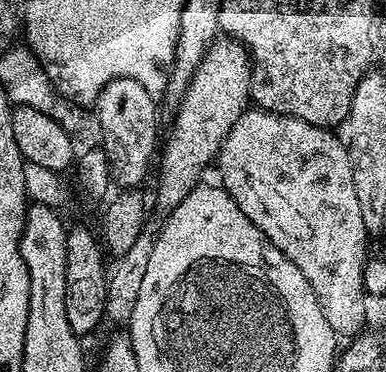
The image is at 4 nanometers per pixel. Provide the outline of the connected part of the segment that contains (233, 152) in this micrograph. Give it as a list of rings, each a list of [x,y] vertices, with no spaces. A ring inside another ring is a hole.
[[[248,110],[238,119],[236,126],[232,126],[232,130],[228,130],[228,138],[222,140],[222,148],[216,157],[216,168],[222,171],[222,176],[226,179],[224,187],[230,193],[231,198],[238,203],[240,210],[244,210],[246,217],[264,233],[267,241],[275,244],[301,270],[304,278],[308,278],[308,282],[320,302],[320,310],[324,310],[324,318],[328,318],[328,326],[332,326],[335,337],[353,338],[367,327],[364,316],[364,300],[367,295],[364,286],[364,266],[368,259],[368,253],[366,253],[368,235],[365,230],[363,215],[360,214],[359,199],[356,198],[356,189],[353,185],[352,162],[349,158],[349,150],[347,145],[341,139],[338,141],[334,135],[335,133],[331,129],[312,126],[300,118],[280,116],[276,112]]]

